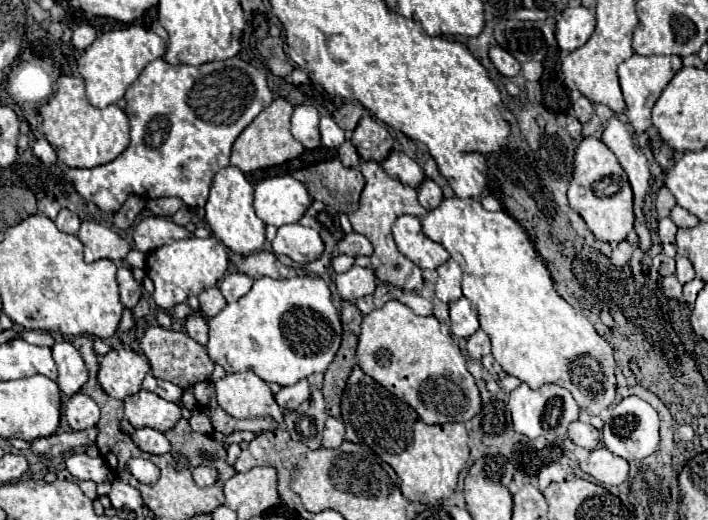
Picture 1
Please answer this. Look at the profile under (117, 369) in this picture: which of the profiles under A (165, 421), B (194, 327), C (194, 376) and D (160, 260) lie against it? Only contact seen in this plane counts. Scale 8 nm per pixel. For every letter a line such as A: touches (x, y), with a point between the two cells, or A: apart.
A: touches (132, 394)
B: apart
C: touches (146, 358)
D: apart

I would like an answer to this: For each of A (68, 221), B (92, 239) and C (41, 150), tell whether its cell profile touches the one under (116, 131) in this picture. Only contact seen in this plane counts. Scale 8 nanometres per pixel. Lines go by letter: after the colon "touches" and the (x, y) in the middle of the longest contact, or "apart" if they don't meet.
A: apart
B: apart
C: touches (50, 145)

